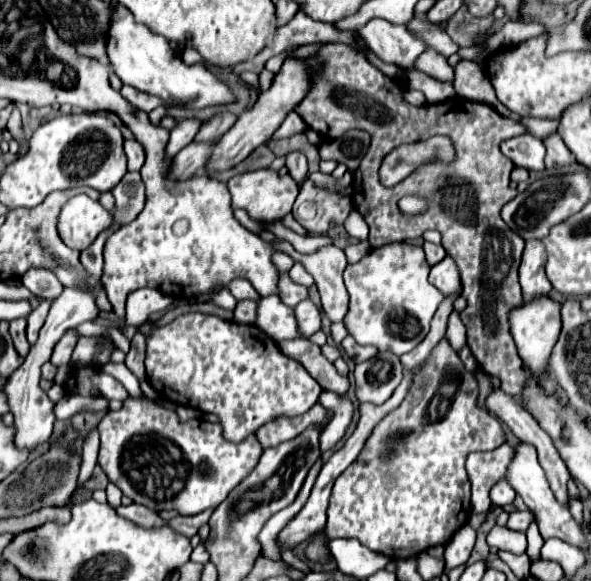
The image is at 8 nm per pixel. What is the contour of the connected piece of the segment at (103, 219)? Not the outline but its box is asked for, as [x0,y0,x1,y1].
[59,195,111,249]

